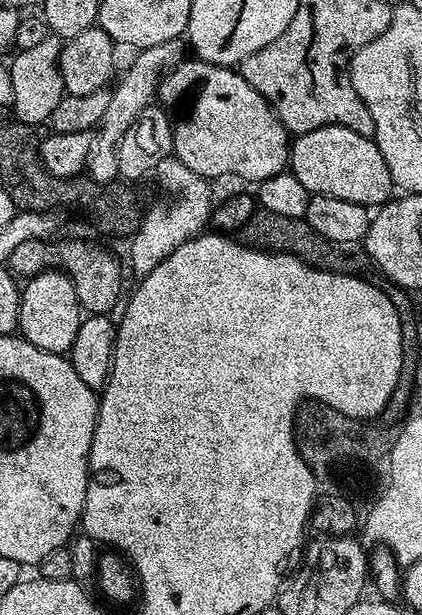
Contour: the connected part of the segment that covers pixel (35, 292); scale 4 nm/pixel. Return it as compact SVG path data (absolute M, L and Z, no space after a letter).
M59 268L45 269L28 277L22 283L19 295L18 333L29 344L45 352L66 355L73 340L77 340L77 328L81 321L81 307L74 284L67 273Z

